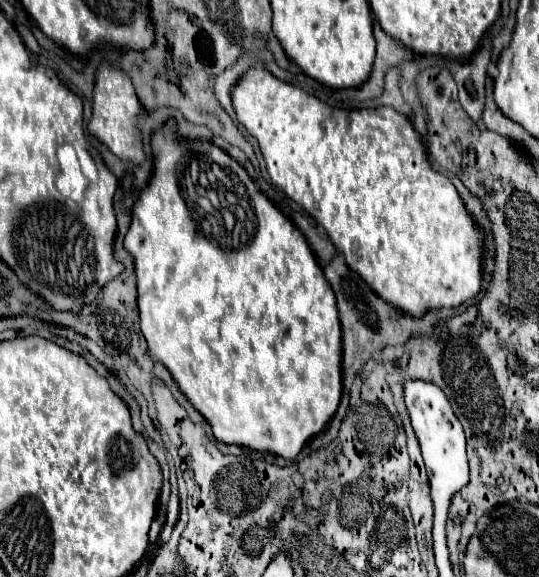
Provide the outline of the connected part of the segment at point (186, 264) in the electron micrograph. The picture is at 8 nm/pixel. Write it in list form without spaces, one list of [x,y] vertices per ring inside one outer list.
[[[168,119],[160,129],[152,133],[150,145],[154,155],[152,179],[148,183],[148,189],[140,193],[140,199],[132,207],[130,231],[124,237],[124,249],[134,259],[140,327],[148,341],[150,357],[156,357],[170,371],[170,375],[174,377],[186,399],[210,423],[214,437],[218,441],[248,447],[254,451],[270,451],[284,459],[296,459],[306,441],[326,427],[326,423],[340,405],[342,347],[340,347],[340,320],[336,295],[332,295],[332,287],[328,287],[322,267],[316,261],[314,253],[310,251],[304,235],[258,191],[246,169],[238,161],[234,161],[226,151],[222,151],[212,143],[202,141],[204,151],[198,153],[198,149],[194,147],[198,145],[198,141],[182,137],[178,133],[178,125],[174,119]]]

